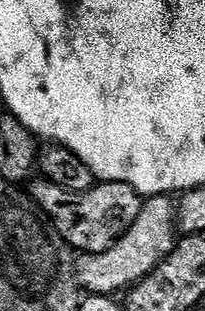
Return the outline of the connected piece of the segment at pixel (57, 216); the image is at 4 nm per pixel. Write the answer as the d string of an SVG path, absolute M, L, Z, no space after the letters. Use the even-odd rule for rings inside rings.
M39 180L28 193L54 222L54 227L75 251L83 255L108 252L136 224L144 203L143 195L123 182L99 181L91 190L72 192L54 182Z

